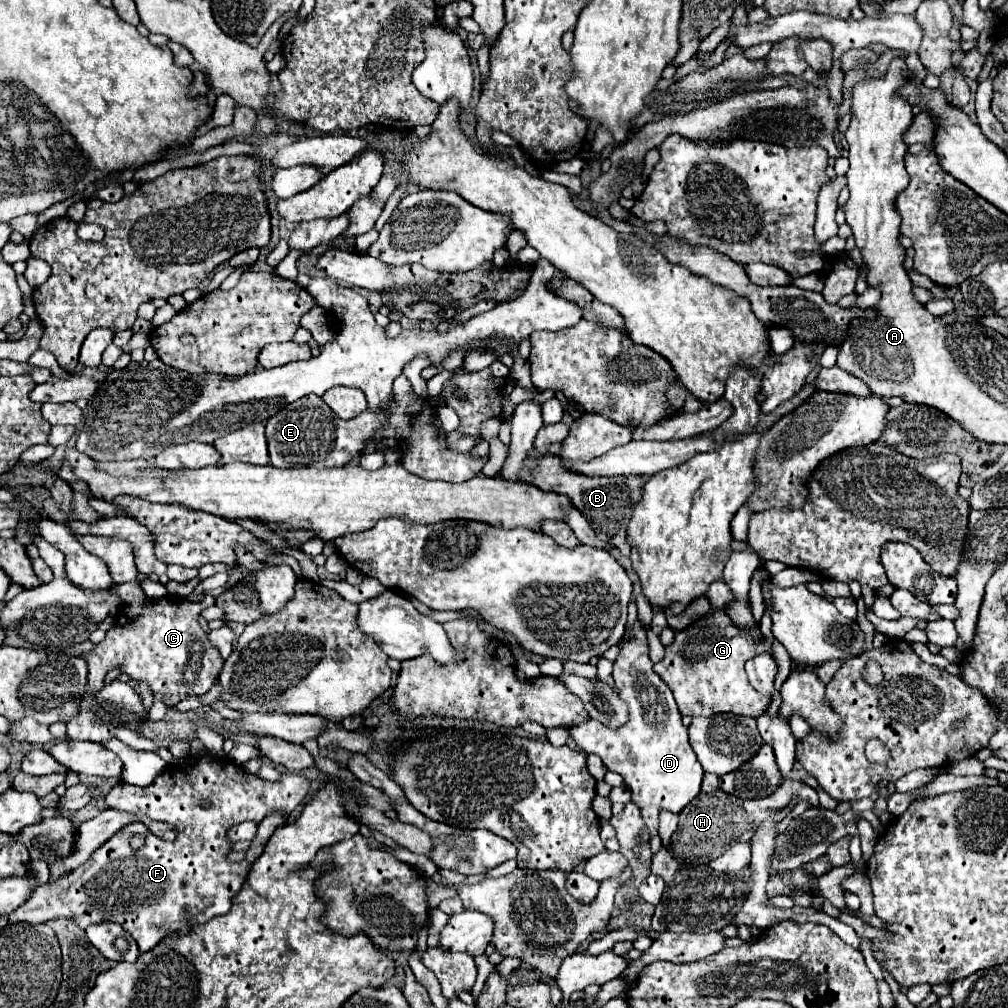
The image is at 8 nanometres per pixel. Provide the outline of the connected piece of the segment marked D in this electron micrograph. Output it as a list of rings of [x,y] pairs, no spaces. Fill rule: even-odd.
[[[638,621],[634,623],[632,639],[622,641],[620,647],[622,653],[614,661],[612,677],[620,699],[628,705],[630,719],[618,729],[610,729],[600,721],[590,719],[572,727],[570,735],[584,753],[598,755],[610,771],[624,777],[624,785],[632,791],[632,803],[638,805],[650,835],[656,835],[658,813],[662,809],[680,813],[700,793],[704,769],[688,745],[688,729],[682,725],[672,691],[656,673],[652,673],[646,633]]]

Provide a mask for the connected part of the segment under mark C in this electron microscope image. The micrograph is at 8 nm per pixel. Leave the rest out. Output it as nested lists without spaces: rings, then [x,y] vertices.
[[[144,593],[138,601],[130,601],[126,609],[118,611],[118,619],[106,633],[106,639],[84,657],[88,665],[88,691],[98,693],[106,673],[112,667],[120,667],[132,679],[146,681],[152,687],[152,693],[160,693],[168,707],[190,695],[208,693],[218,679],[224,661],[198,623],[198,617],[206,607],[208,605],[200,601],[190,603],[180,597],[148,599]]]

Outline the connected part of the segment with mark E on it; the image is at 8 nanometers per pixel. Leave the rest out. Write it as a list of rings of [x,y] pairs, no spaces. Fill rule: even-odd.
[[[402,375],[394,381],[392,399],[380,409],[368,407],[354,419],[340,419],[318,395],[306,395],[282,411],[278,411],[266,423],[266,439],[270,451],[270,463],[274,467],[344,467],[374,439],[374,433],[380,433],[386,439],[394,439],[402,447],[402,467],[424,479],[442,479],[450,483],[462,483],[480,473],[488,457],[472,457],[470,453],[456,453],[448,447],[446,431],[436,423],[434,405],[418,397],[408,379]]]

